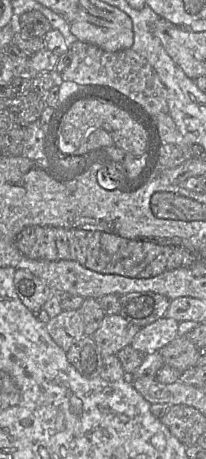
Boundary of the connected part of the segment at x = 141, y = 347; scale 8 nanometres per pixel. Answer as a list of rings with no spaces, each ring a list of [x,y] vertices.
[[[162,317],[141,327],[130,346],[145,355],[157,352],[178,336],[178,325],[175,319]]]

